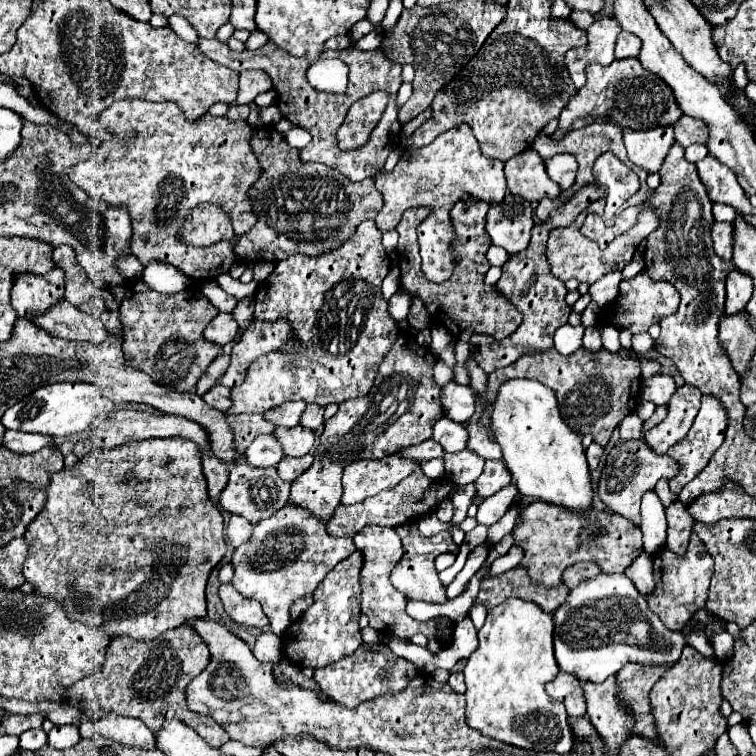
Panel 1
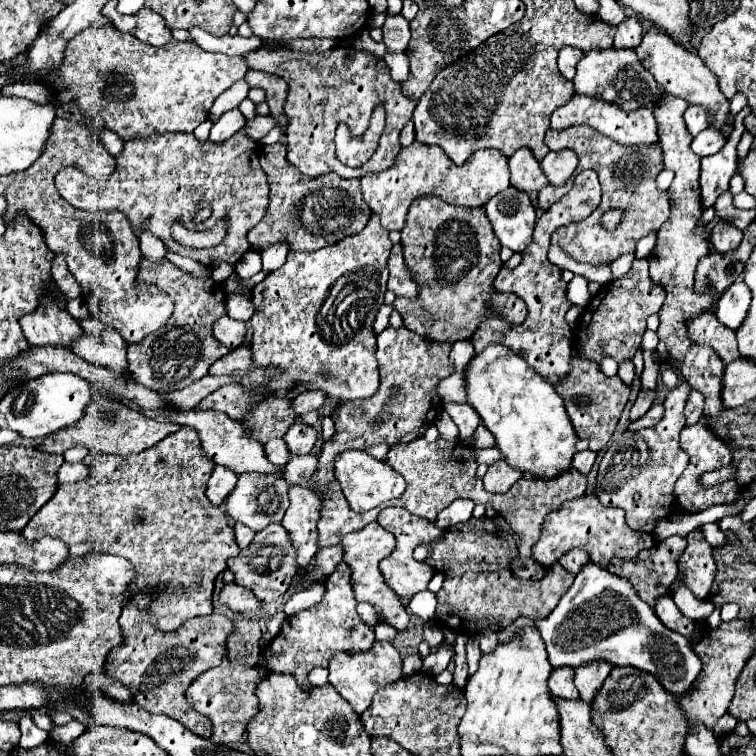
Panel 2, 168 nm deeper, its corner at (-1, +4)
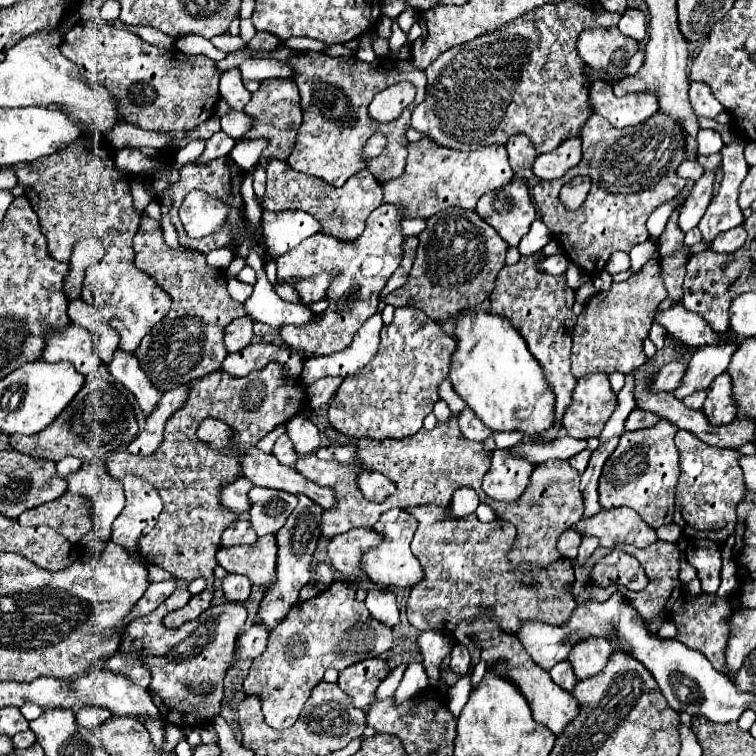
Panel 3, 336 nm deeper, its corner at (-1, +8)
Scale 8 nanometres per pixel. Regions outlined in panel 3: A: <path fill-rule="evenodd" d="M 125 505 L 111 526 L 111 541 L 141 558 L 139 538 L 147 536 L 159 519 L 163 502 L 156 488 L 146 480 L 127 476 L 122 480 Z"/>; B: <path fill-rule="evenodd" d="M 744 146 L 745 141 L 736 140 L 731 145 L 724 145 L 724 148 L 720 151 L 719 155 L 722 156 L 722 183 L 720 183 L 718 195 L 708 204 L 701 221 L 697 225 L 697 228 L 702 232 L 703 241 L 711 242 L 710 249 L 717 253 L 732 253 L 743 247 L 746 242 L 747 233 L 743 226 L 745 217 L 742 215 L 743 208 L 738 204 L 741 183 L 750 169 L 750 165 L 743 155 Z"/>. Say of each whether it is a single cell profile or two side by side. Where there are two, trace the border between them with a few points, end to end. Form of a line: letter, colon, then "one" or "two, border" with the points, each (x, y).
A: one
B: two, border (742, 226), (734, 226), (719, 232), (710, 241)

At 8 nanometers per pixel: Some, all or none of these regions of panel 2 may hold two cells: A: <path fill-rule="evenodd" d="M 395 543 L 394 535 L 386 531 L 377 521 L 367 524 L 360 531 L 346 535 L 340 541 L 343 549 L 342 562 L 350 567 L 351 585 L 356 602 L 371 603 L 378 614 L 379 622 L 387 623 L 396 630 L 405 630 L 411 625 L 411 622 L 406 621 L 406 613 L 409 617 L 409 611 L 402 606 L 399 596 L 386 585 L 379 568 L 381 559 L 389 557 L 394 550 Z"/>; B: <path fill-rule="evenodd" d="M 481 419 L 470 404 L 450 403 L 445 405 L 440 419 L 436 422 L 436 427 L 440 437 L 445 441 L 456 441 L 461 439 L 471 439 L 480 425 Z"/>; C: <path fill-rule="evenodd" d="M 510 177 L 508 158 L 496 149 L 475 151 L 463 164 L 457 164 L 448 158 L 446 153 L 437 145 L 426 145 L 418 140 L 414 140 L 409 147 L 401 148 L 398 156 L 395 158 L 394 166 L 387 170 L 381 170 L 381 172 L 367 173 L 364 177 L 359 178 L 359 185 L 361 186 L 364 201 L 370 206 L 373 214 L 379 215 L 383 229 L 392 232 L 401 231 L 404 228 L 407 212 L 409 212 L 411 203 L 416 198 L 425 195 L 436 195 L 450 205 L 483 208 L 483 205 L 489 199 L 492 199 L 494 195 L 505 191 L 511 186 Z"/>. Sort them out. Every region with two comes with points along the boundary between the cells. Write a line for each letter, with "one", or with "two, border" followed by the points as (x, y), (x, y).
A: one
B: two, border (444, 409), (457, 427), (459, 438)
C: one

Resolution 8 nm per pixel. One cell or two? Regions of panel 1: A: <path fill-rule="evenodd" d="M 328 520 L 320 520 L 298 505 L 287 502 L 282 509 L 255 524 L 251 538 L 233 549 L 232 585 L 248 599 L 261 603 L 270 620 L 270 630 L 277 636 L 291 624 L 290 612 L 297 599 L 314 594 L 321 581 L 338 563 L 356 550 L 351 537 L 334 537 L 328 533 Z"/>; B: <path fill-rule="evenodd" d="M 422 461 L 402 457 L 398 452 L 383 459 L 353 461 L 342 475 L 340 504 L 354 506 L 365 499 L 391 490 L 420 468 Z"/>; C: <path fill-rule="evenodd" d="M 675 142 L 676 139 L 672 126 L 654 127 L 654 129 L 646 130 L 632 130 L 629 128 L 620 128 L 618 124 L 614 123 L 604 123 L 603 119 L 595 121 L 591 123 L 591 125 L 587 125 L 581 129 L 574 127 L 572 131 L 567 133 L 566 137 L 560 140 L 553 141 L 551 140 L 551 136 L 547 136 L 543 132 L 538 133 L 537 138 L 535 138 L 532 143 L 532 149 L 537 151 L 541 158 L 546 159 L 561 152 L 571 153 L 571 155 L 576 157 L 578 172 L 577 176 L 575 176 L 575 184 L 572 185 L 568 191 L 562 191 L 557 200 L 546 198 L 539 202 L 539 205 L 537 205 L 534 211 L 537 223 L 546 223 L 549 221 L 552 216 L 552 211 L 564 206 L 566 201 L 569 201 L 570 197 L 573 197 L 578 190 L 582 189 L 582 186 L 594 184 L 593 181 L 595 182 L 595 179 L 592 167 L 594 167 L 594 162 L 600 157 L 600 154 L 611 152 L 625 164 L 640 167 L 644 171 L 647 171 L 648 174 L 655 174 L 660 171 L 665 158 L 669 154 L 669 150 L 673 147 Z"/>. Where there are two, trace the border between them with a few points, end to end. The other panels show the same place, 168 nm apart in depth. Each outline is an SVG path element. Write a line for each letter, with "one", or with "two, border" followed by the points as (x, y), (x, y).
A: one
B: one
C: two, border (622, 128), (621, 136), (629, 163)

